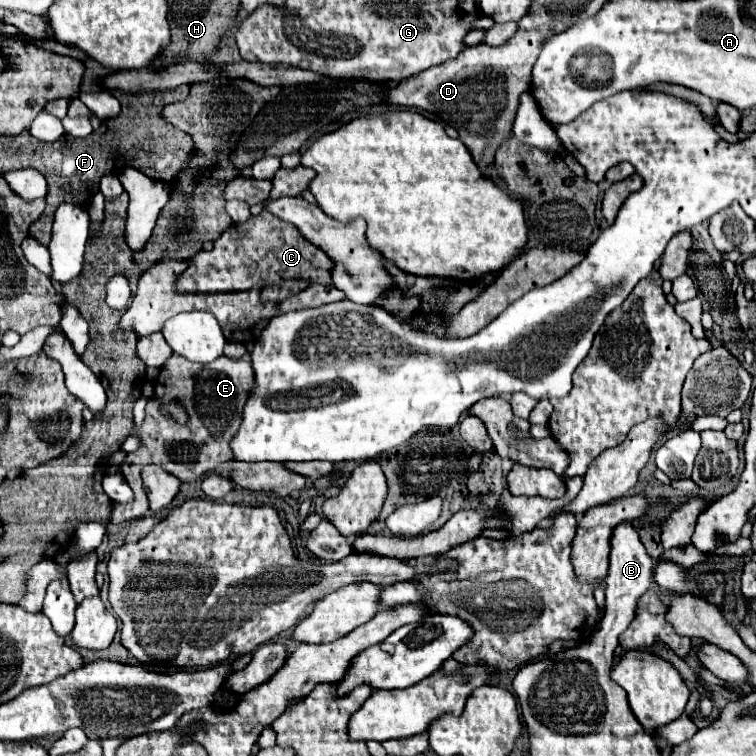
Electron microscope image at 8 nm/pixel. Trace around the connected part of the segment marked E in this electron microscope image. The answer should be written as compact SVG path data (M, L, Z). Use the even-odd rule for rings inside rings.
M174 353L162 365L154 381L154 399L148 401L146 405L146 417L140 427L132 427L130 431L140 439L140 447L128 453L120 465L120 473L134 491L134 501L126 505L120 503L112 505L110 511L112 525L132 521L148 513L148 499L144 495L142 479L140 479L140 469L144 465L148 463L160 465L180 481L190 483L216 469L220 463L232 461L232 451L228 451L228 443L240 427L240 415L248 391L252 391L252 379L254 375L248 357L228 359L226 355L222 355L208 365L200 365ZM172 401L178 401L186 409L188 427L178 425L174 417L168 415L164 407L160 407L160 403L172 403Z

